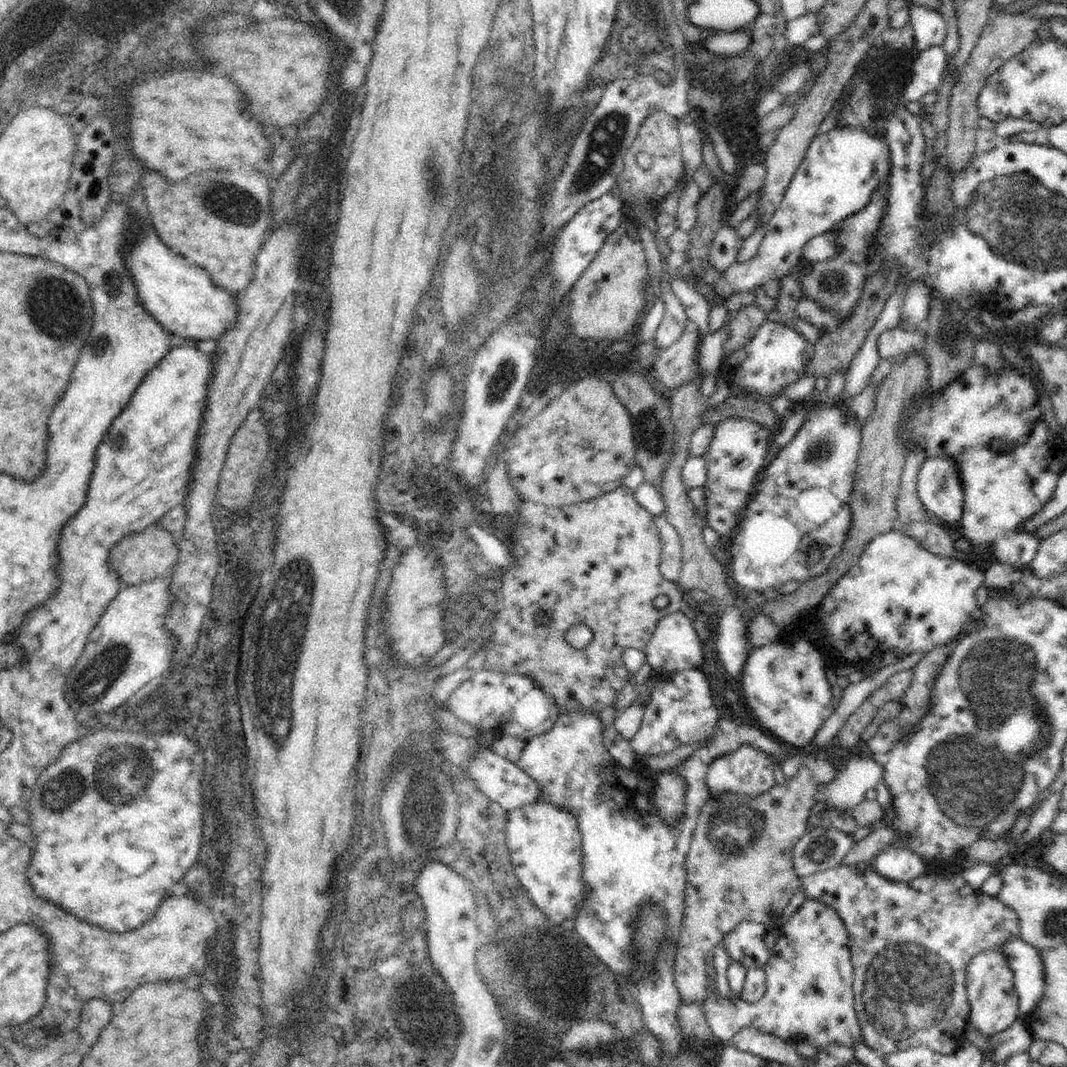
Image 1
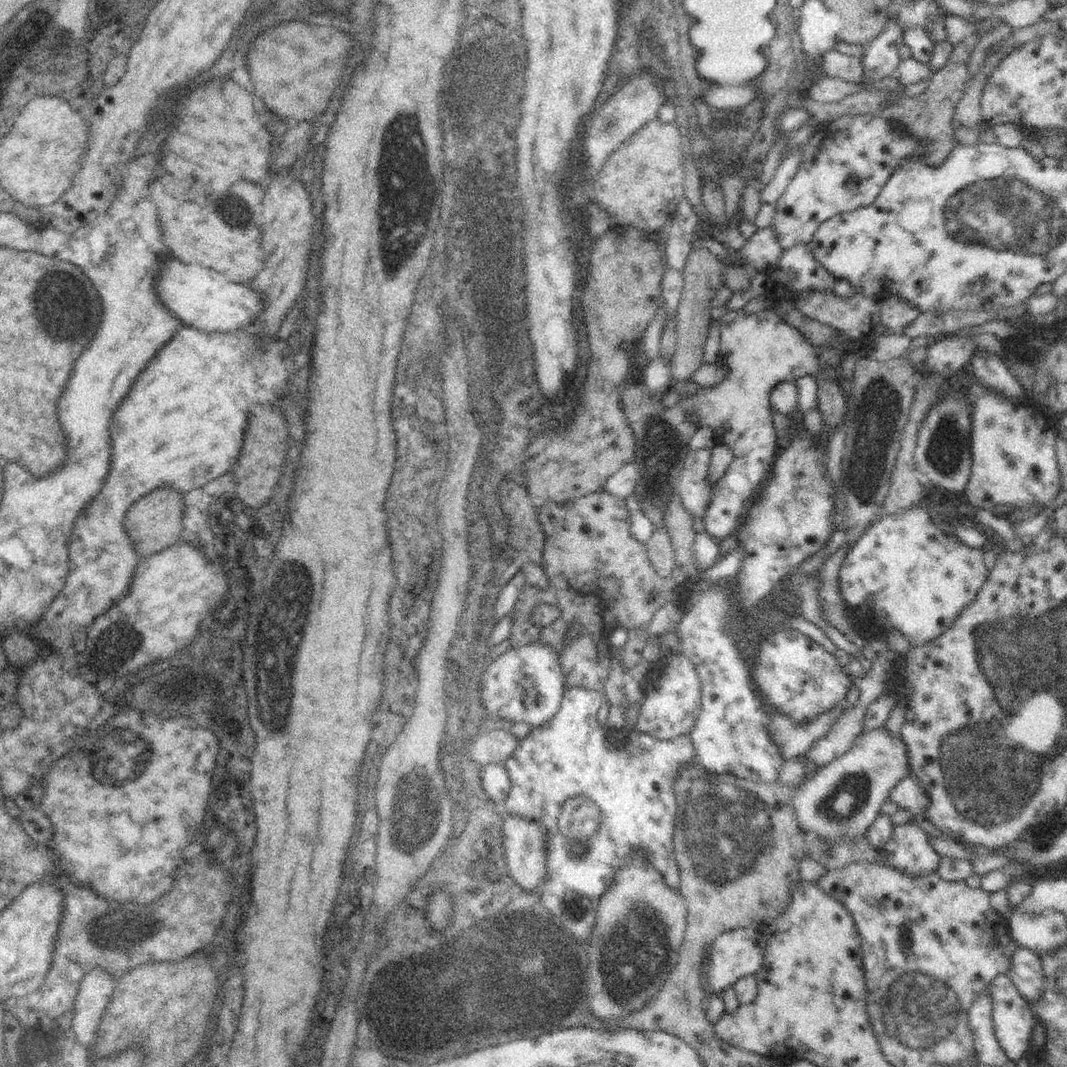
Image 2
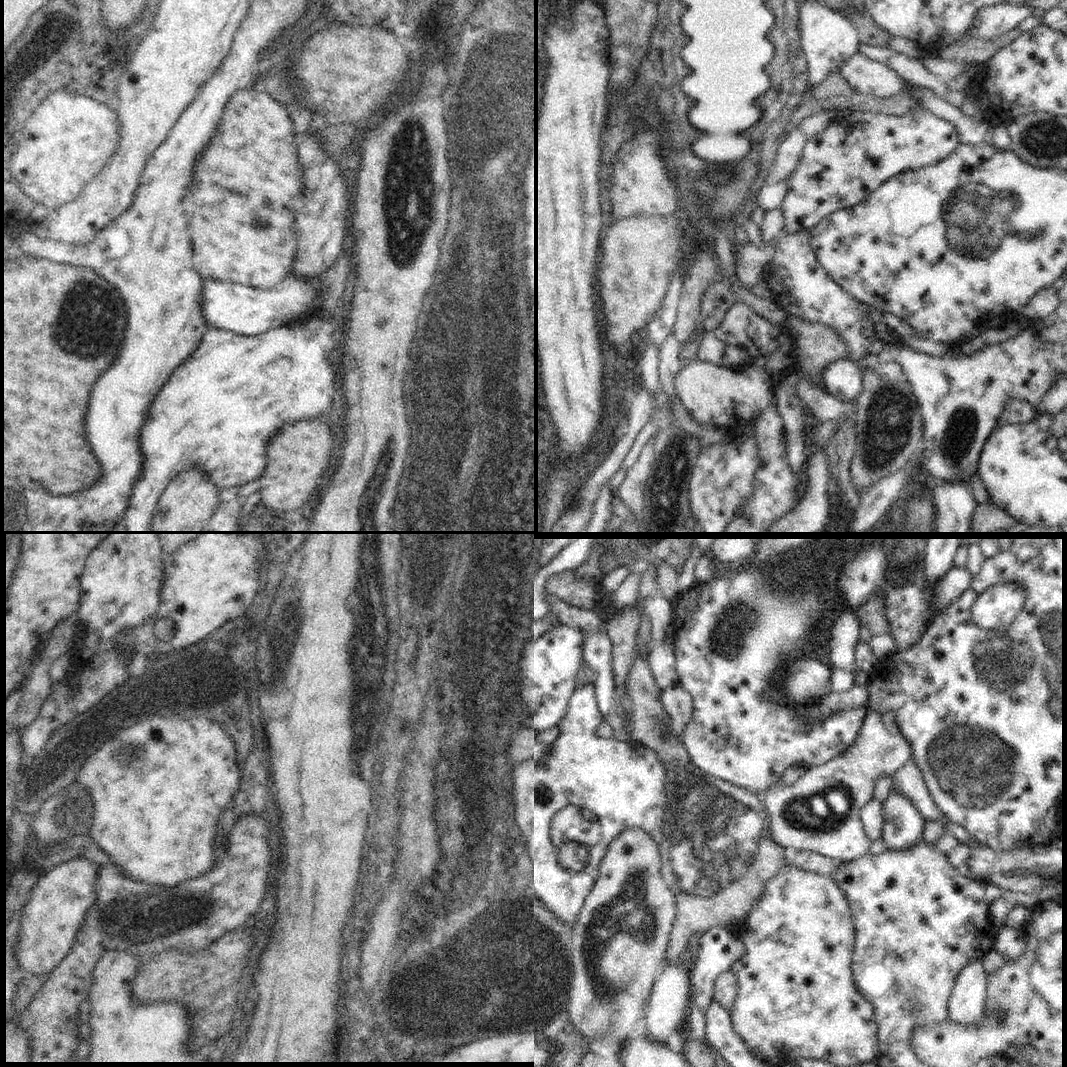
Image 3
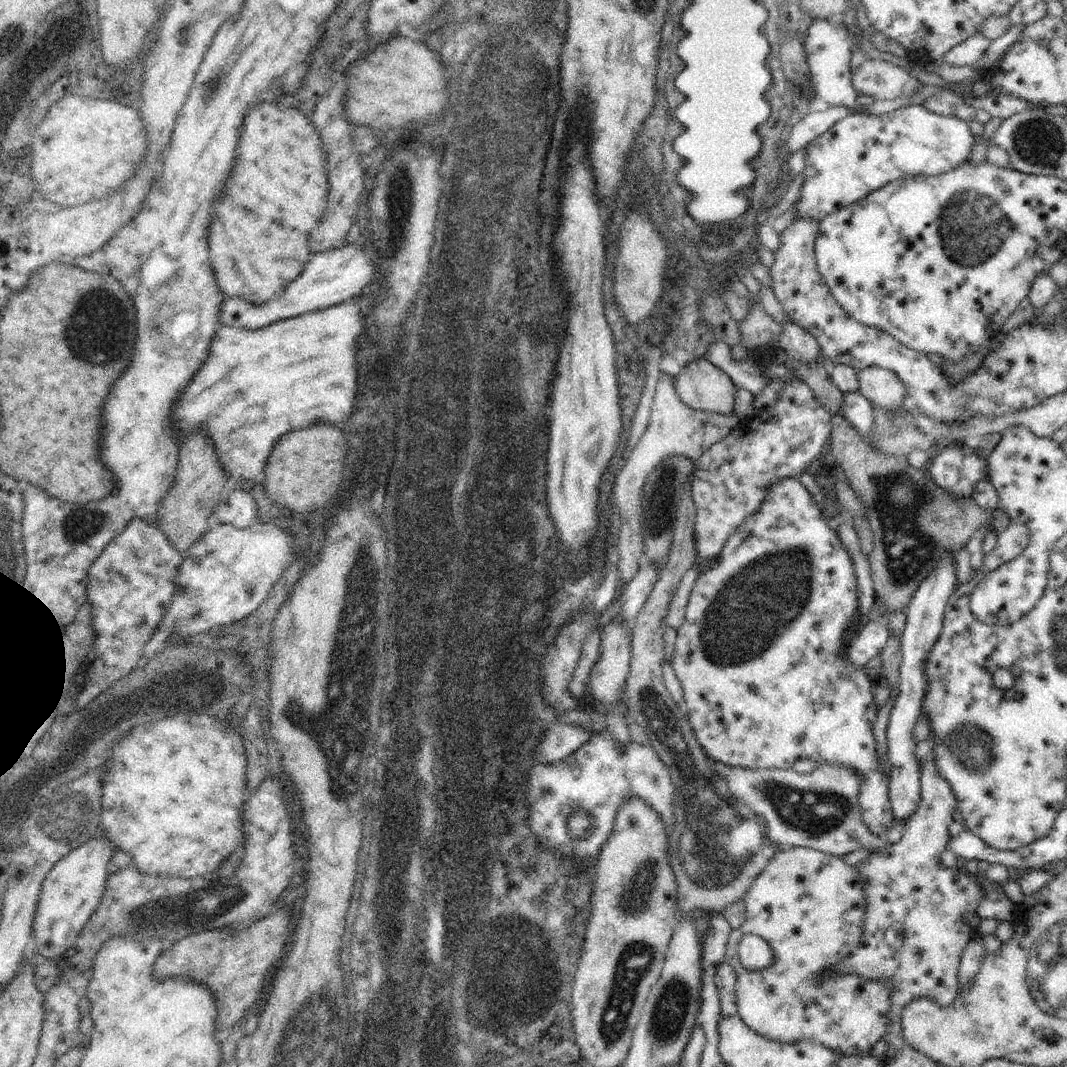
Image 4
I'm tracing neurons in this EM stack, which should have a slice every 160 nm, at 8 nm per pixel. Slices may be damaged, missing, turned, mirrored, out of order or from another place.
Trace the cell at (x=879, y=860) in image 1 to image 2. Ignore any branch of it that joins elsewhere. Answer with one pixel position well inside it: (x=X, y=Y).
(x=911, y=851)

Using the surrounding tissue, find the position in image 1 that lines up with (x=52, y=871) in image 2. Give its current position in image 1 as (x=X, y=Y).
(x=64, y=887)

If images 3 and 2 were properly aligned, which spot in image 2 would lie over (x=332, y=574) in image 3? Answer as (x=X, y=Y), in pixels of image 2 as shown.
(x=327, y=573)

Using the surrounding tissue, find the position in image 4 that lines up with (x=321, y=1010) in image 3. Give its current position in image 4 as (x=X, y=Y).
(x=315, y=1016)

